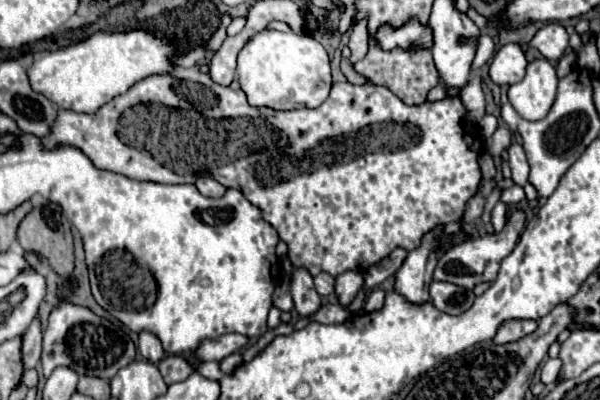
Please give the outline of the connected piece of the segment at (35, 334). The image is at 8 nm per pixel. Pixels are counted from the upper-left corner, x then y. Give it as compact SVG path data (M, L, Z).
M35 316L35 320L31 322L31 326L27 328L25 336L23 336L23 348L21 348L21 354L23 354L23 364L25 368L35 368L35 364L39 362L41 358L41 322L39 322L39 316Z

